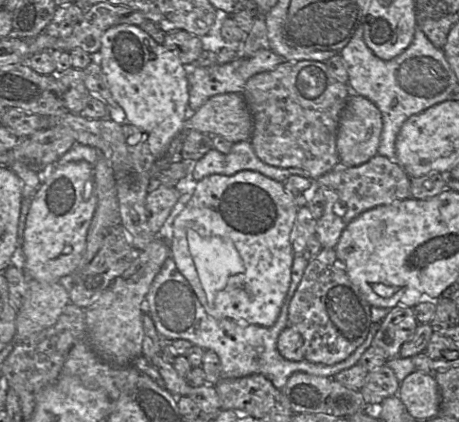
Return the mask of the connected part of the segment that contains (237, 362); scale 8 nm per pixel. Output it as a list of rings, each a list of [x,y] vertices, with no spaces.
[[[295,255],[292,265],[290,286],[284,303],[281,307],[280,315],[277,318],[275,324],[271,327],[262,327],[257,325],[238,323],[231,319],[215,319],[209,316],[203,308],[200,301],[198,300],[189,282],[179,272],[174,260],[171,257],[168,257],[165,260],[160,271],[152,281],[152,284],[144,299],[144,311],[146,311],[151,316],[156,330],[162,338],[165,338],[169,341],[187,340],[191,342],[194,346],[199,346],[204,350],[212,350],[213,352],[215,352],[218,355],[221,363],[221,378],[241,378],[252,374],[262,374],[267,379],[269,379],[272,382],[272,384],[279,390],[281,390],[286,385],[289,377],[294,372],[298,371],[314,376],[332,378],[339,372],[349,369],[359,362],[364,352],[372,346],[373,337],[380,329],[381,323],[372,323],[369,330],[369,334],[367,335],[367,338],[365,339],[363,344],[359,346],[347,359],[340,363],[334,365],[323,365],[311,363],[306,360],[290,361],[283,358],[277,349],[278,337],[282,330],[284,330],[287,327],[289,304],[302,279],[308,262],[309,261],[304,259],[301,255]]]

